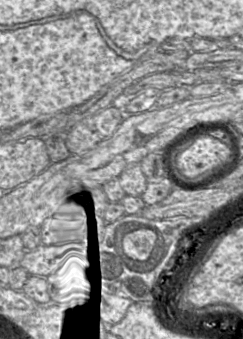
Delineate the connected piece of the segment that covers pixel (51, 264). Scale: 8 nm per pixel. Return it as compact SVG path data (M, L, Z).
M61 244L40 245L27 251L20 262L29 275L47 277L55 272L66 260L67 253Z

